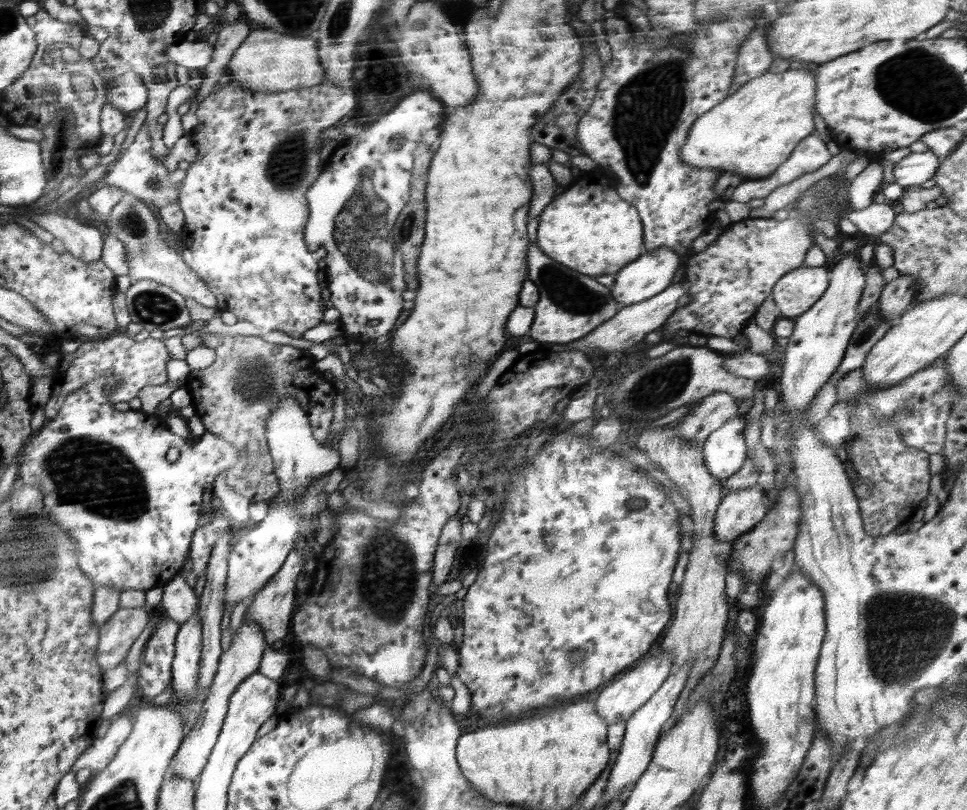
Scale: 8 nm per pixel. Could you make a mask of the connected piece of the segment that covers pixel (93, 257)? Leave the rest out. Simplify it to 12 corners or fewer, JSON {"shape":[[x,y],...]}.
{"shape":[[57,214],[33,220],[84,262],[103,251],[102,232]]}

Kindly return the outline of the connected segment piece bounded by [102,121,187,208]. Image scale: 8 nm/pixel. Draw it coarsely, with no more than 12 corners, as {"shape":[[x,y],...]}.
{"shape":[[147,126],[102,178],[162,208],[177,201],[185,170],[151,153]]}

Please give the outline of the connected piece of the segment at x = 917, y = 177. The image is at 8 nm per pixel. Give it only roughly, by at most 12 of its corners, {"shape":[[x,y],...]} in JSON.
{"shape":[[932,151],[911,152],[894,165],[896,184],[916,188],[938,171]]}

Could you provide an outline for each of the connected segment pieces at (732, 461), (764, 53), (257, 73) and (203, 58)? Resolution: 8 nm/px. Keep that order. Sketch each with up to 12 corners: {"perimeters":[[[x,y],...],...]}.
{"perimeters":[[[743,410],[708,435],[708,472],[727,479],[747,459]],[[759,28],[739,48],[734,86],[766,73],[773,61]],[[251,32],[226,74],[278,94],[326,80],[318,39]],[[207,40],[165,48],[164,59],[187,69],[203,69],[214,47]]]}

